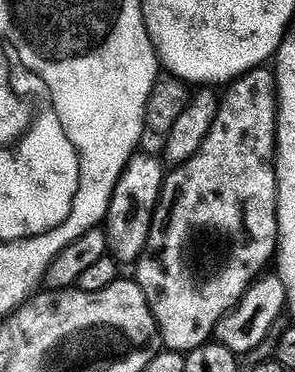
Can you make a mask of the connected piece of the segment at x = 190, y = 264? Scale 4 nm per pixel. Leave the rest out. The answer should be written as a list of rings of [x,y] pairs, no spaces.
[[[258,68],[250,70],[248,74],[236,79],[228,87],[229,90],[220,99],[215,116],[215,124],[211,124],[211,132],[207,140],[203,140],[203,148],[187,164],[176,167],[168,175],[167,189],[161,195],[161,204],[157,207],[149,239],[145,245],[145,251],[135,264],[135,281],[147,296],[147,304],[157,321],[157,329],[161,331],[161,341],[170,351],[188,352],[206,345],[214,337],[214,330],[220,324],[221,319],[230,310],[239,305],[242,298],[255,282],[266,273],[265,265],[274,261],[277,252],[277,87],[275,74],[272,69]]]

